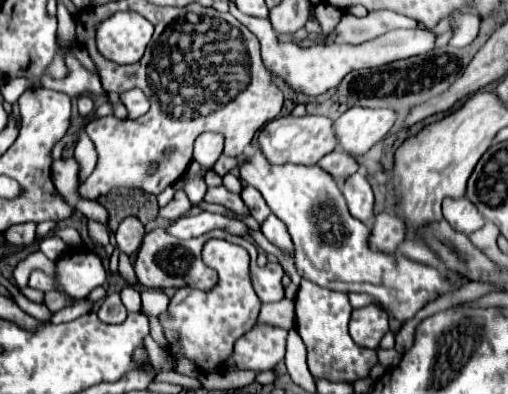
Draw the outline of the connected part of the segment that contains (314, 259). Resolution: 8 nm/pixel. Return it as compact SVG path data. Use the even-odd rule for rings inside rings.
M255 150L253 156L239 164L239 178L243 184L257 188L271 212L287 226L295 244L295 268L301 278L309 278L309 282L335 292L365 292L381 302L399 322L411 320L425 304L455 290L431 266L417 264L401 254L369 250L369 228L349 214L339 186L323 168L297 164L273 166L261 150Z

